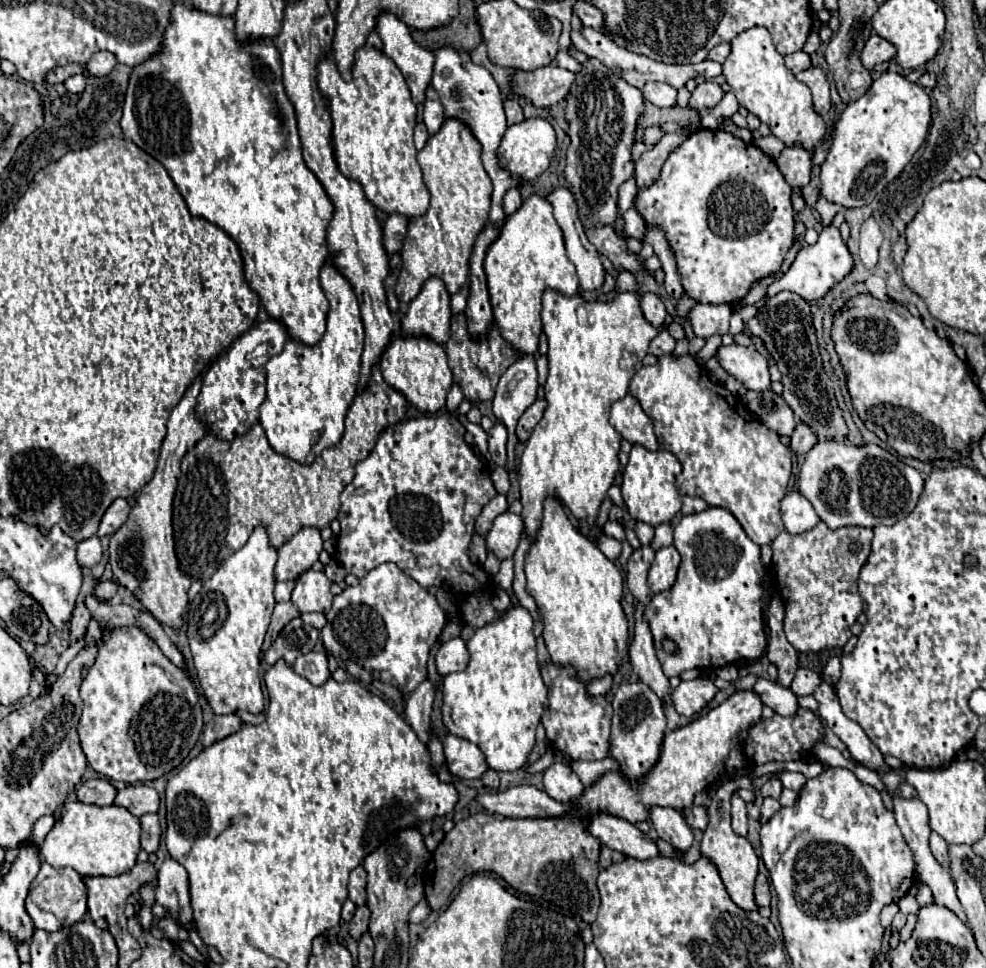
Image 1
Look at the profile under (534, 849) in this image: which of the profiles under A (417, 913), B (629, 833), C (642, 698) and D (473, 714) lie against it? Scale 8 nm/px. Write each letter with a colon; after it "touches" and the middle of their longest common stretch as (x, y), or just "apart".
A: touches (428, 904)
B: touches (607, 814)
C: touches (648, 768)
D: apart

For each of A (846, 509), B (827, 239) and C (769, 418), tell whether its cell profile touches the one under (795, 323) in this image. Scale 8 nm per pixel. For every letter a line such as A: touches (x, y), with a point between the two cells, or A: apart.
A: touches (834, 438)
B: touches (792, 292)
C: touches (789, 406)

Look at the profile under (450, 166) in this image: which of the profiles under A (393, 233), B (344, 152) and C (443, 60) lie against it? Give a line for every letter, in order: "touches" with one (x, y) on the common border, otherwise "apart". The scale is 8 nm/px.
A: touches (404, 235)
B: touches (425, 186)
C: touches (481, 160)

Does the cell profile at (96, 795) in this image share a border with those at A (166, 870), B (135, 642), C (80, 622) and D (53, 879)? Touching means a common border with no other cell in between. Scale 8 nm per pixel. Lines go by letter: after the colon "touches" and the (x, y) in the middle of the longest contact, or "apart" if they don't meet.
A: apart
B: touches (107, 779)
C: apart
D: apart

